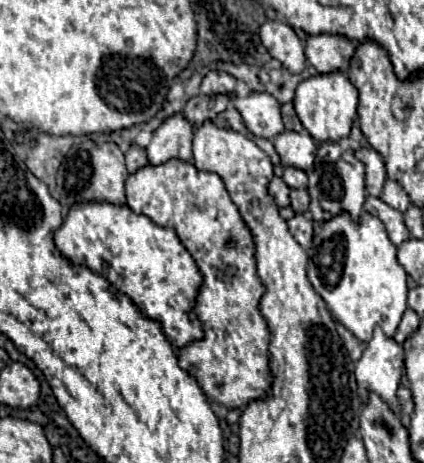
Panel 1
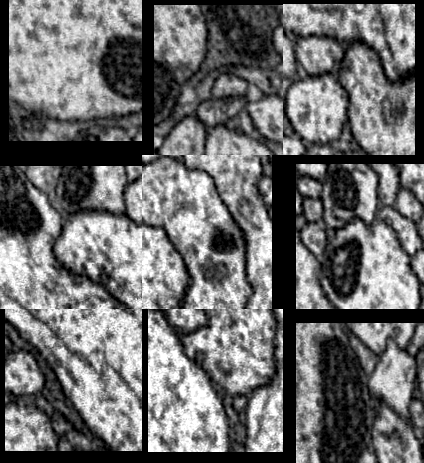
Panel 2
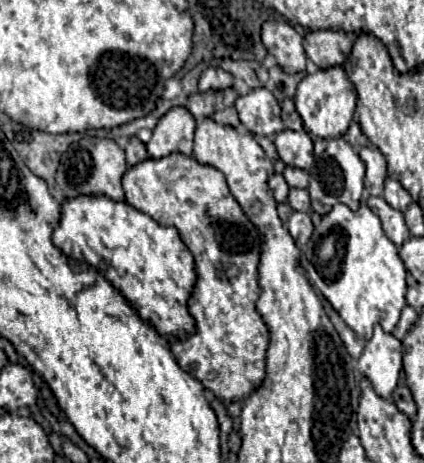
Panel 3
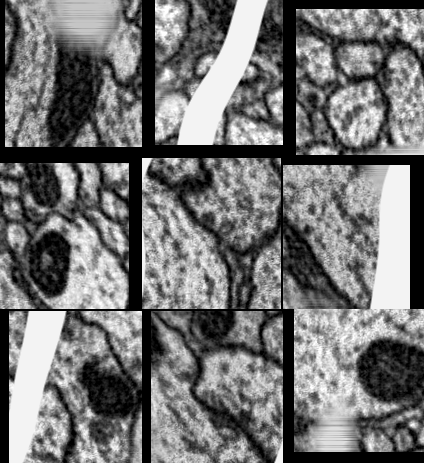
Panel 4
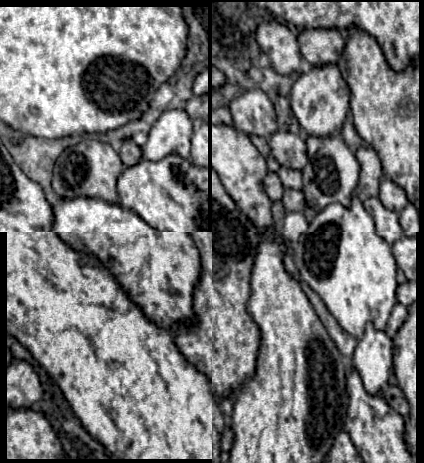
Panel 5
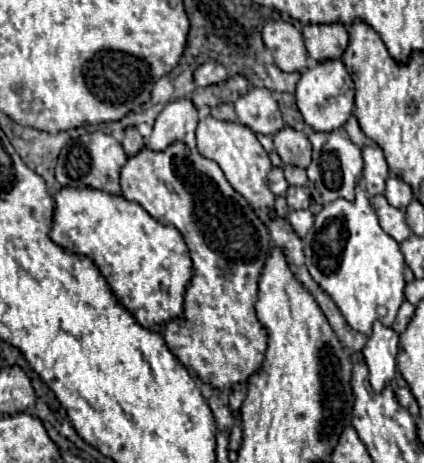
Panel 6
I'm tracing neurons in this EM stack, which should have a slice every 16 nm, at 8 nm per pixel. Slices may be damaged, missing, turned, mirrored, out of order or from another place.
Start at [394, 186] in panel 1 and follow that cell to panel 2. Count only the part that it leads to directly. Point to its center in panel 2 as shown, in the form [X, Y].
[407, 204]

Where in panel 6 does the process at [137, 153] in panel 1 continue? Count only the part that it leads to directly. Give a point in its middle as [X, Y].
[133, 142]

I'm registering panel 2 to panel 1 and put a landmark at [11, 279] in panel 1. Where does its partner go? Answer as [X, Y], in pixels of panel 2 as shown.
[11, 290]

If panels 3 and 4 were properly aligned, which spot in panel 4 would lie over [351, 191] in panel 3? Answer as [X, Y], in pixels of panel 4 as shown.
[65, 201]

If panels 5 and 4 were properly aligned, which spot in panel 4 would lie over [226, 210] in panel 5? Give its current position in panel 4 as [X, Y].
[110, 369]

